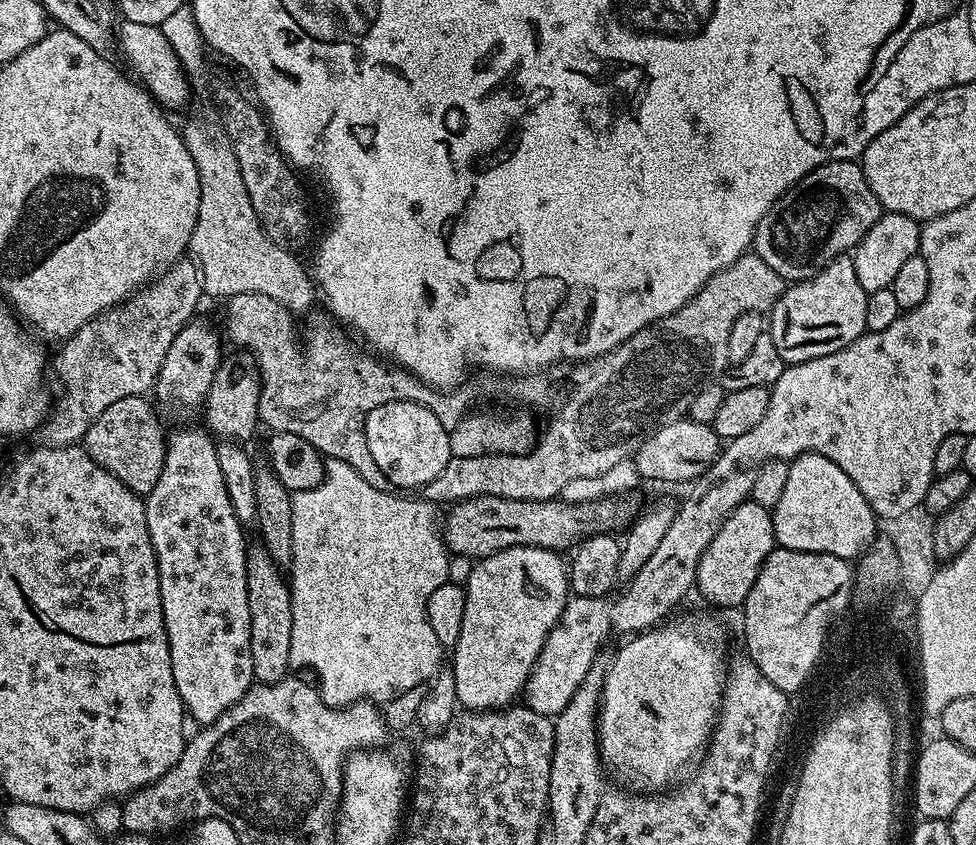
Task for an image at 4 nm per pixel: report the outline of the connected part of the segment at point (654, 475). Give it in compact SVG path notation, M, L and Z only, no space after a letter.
M681 418L664 424L652 436L645 436L634 453L638 474L645 480L665 480L668 484L680 484L683 480L695 482L720 455L722 441L712 424L699 424Z

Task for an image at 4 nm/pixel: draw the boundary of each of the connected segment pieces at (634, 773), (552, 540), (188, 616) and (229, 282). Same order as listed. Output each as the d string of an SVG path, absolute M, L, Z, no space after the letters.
M692 612L689 616L680 616L677 620L671 620L669 619L659 626L653 626L639 634L633 635L631 638L625 639L628 641L617 650L612 664L610 660L610 663L607 665L604 673L604 684L600 688L598 739L600 742L601 765L606 769L607 775L609 772L616 779L613 781L617 785L623 786L625 789L637 794L659 794L671 789L703 757L708 747L708 742L712 738L712 730L716 726L720 701L724 699L724 682L726 679L726 656L724 660L724 651L728 648L728 640L724 637L723 626L708 612Z
M491 494L486 496L470 496L464 500L455 501L451 505L452 508L448 512L448 517L443 517L442 520L442 531L444 533L444 543L447 544L449 553L456 553L458 555L466 555L471 558L483 558L486 556L492 556L495 552L501 552L507 548L513 548L514 546L534 546L538 550L560 550L556 548L568 548L571 549L573 546L580 543L585 536L595 536L597 534L612 534L617 530L615 528L623 529L625 525L629 523L630 515L628 516L628 504L627 499L612 499L605 498L602 500L594 500L590 502L578 502L577 504L570 504L563 498L557 498L554 500L515 500L514 498L498 498Z
M184 428L173 436L171 433L162 474L158 474L158 482L144 500L144 509L158 562L174 686L178 686L185 713L203 726L213 724L234 702L241 700L252 687L254 677L250 658L250 602L246 594L249 549L244 548L245 529L234 514L230 494L226 492L226 478L222 478L218 466L217 441L211 432L200 428Z
M202 101L195 108L184 128L181 127L180 133L198 169L200 190L198 219L194 224L188 252L196 261L200 277L203 278L205 295L227 300L234 295L258 292L258 294L271 296L293 314L306 311L313 298L316 298L315 283L307 267L305 265L303 267L301 262L290 253L293 251L265 234L262 218L254 210L249 192L246 190L244 174L233 149L233 142L225 130L221 111L214 104L212 106L208 101Z

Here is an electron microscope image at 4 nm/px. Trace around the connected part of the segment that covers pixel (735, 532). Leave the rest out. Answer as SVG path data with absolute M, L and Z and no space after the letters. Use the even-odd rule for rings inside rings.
M749 498L724 519L710 546L706 546L698 562L695 587L698 592L700 588L701 594L710 603L720 608L739 609L746 594L750 594L750 586L754 586L754 578L758 578L758 570L762 570L762 562L766 562L775 547L777 543L771 511Z

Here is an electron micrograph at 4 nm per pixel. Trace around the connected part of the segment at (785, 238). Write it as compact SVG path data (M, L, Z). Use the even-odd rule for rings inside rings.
M831 160L782 194L758 222L754 252L785 281L817 276L830 261L851 253L882 213L863 167L856 160Z

